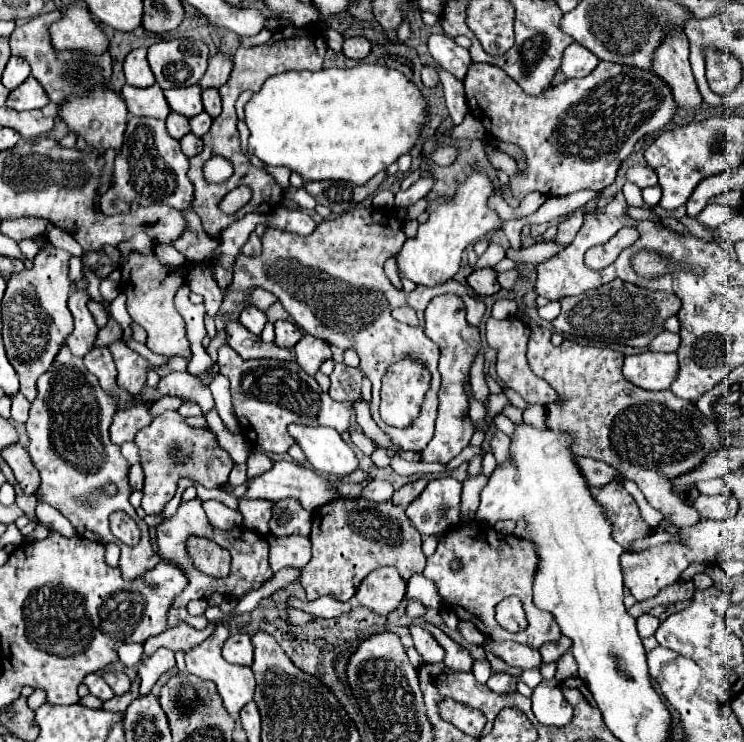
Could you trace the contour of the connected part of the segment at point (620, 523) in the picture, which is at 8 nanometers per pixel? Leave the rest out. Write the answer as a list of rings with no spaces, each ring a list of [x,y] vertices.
[[[609,482],[597,490],[591,490],[593,498],[605,508],[605,516],[611,520],[613,538],[627,548],[633,540],[649,536],[651,528],[643,520],[637,502],[617,482]]]

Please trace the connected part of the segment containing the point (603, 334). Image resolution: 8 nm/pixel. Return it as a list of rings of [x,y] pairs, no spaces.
[[[613,280],[601,288],[587,290],[579,296],[561,298],[561,314],[551,322],[557,332],[565,336],[587,340],[593,346],[633,346],[645,348],[659,332],[663,332],[663,322],[675,316],[681,308],[681,300],[675,294],[651,292],[635,284]]]

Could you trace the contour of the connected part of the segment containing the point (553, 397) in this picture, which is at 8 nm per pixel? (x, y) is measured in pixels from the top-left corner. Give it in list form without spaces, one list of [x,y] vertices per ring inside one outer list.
[[[489,318],[487,324],[485,324],[485,338],[487,338],[487,344],[489,348],[497,350],[497,376],[505,382],[507,388],[515,390],[517,394],[521,394],[529,404],[539,404],[539,406],[545,406],[549,402],[557,402],[559,396],[557,392],[539,376],[533,374],[533,370],[529,368],[527,364],[527,358],[525,358],[525,352],[527,352],[527,340],[529,340],[529,326],[519,320],[519,318],[505,318],[505,320],[495,320],[495,318]]]

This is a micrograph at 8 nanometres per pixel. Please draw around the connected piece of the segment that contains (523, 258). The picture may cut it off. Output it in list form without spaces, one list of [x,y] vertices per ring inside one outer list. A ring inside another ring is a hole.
[[[537,243],[519,251],[509,248],[506,251],[506,256],[515,262],[523,262],[537,266],[539,263],[555,256],[561,250],[563,250],[563,247],[557,243]]]

